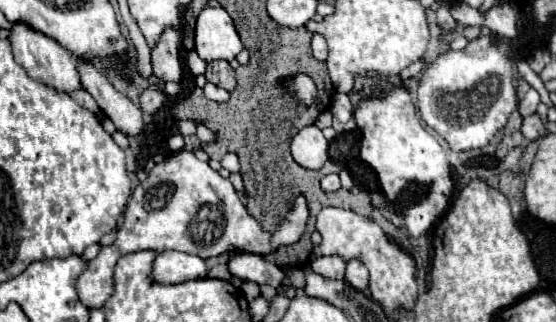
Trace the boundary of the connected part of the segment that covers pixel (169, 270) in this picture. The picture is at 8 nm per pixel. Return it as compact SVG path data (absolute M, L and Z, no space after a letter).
M167 250L153 264L153 280L161 284L179 284L207 276L207 262L201 256Z

